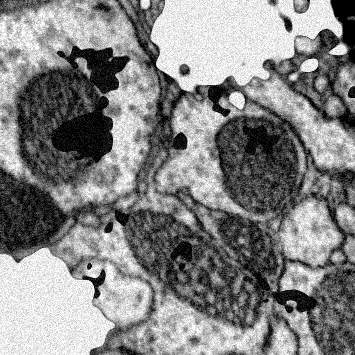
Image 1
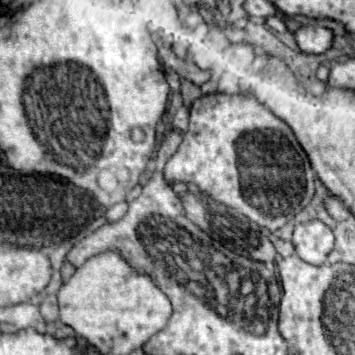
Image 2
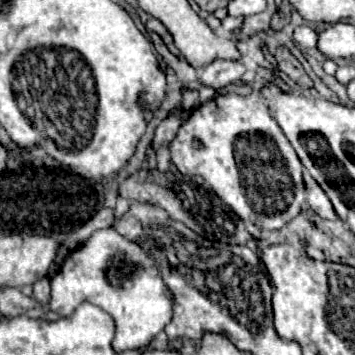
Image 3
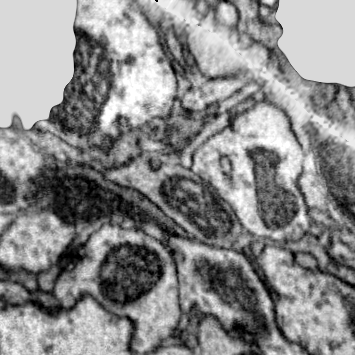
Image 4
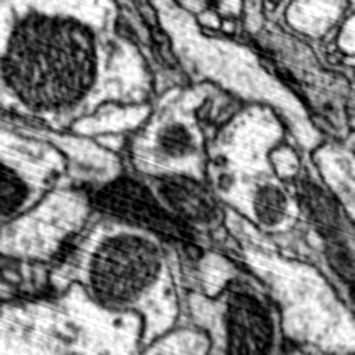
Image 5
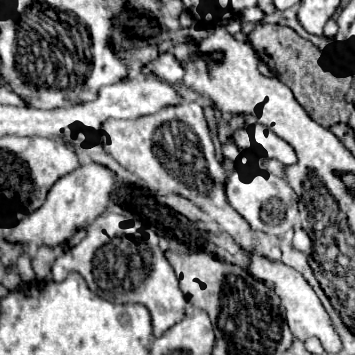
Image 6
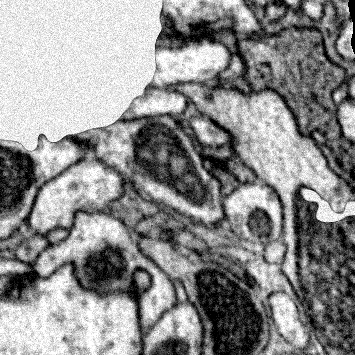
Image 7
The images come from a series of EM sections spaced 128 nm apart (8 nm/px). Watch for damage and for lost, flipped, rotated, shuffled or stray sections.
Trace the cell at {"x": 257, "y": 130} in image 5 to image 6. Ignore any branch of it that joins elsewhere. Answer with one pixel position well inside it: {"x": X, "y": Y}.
{"x": 270, "y": 206}

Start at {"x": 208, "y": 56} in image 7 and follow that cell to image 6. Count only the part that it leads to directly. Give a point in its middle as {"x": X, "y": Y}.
{"x": 169, "y": 69}

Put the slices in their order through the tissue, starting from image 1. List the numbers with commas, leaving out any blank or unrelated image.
1, 2, 3, 4, 5, 6, 7

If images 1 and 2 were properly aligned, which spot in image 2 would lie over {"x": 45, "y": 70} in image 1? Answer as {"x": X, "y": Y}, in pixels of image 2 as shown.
{"x": 52, "y": 73}

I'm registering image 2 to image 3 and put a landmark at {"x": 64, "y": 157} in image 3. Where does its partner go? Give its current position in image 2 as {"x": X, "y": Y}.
{"x": 71, "y": 160}

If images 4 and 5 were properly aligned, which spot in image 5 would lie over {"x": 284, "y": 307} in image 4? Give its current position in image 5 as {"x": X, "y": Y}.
{"x": 279, "y": 298}

